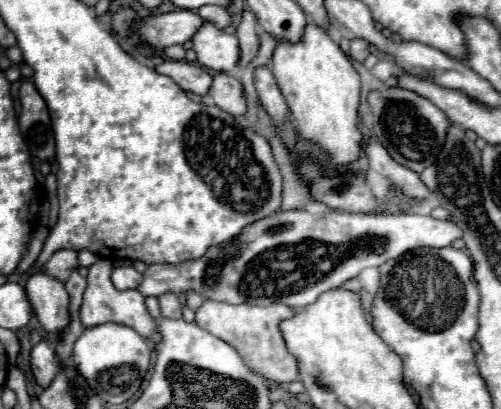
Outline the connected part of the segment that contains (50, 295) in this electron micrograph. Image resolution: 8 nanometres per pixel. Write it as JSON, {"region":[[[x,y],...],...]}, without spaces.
{"region":[[[41,270],[27,276],[25,290],[35,308],[35,316],[55,342],[59,332],[69,324],[69,296],[65,284]]]}

